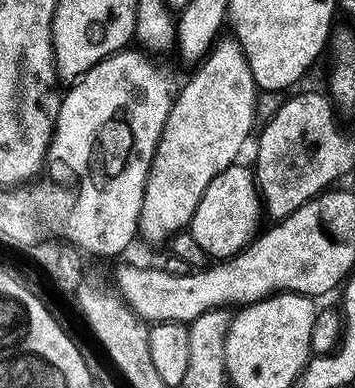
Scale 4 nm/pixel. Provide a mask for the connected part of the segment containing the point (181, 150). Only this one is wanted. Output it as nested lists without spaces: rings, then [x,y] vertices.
[[[220,39],[208,53],[207,59],[194,69],[191,81],[183,88],[183,93],[174,97],[169,122],[163,131],[161,142],[157,146],[155,161],[147,179],[147,189],[143,199],[143,213],[139,219],[139,230],[142,239],[151,244],[163,244],[174,241],[175,237],[190,229],[193,218],[197,214],[197,206],[201,206],[201,198],[205,198],[205,190],[225,170],[236,167],[240,163],[239,155],[255,128],[257,117],[257,89],[253,70],[247,61],[238,40]]]

